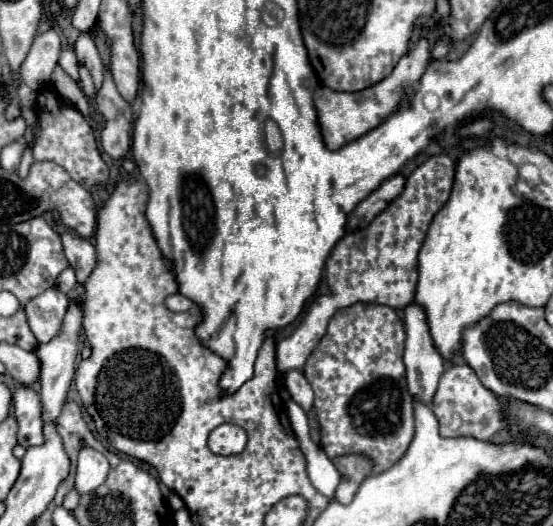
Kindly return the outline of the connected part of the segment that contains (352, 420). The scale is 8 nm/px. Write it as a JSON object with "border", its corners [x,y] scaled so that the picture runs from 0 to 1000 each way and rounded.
{"border":[[[640,576],[633,584],[618,584],[608,591],[608,599],[597,606],[597,618],[593,618],[593,633],[579,644],[575,660],[564,667],[564,675],[557,679],[553,694],[550,694],[550,713],[568,743],[568,778],[575,785],[575,804],[579,804],[579,846],[582,854],[590,857],[590,865],[597,873],[604,873],[608,865],[622,865],[622,861],[658,861],[665,865],[673,876],[676,876],[676,899],[691,899],[698,892],[705,892],[738,854],[745,831],[749,831],[749,762],[745,762],[745,751],[734,736],[734,698],[731,698],[731,686],[727,686],[727,671],[731,671],[731,644],[734,644],[734,633],[731,633],[731,614],[727,606],[716,599],[716,591],[709,584],[698,584],[698,580],[676,580],[676,576]]]}

